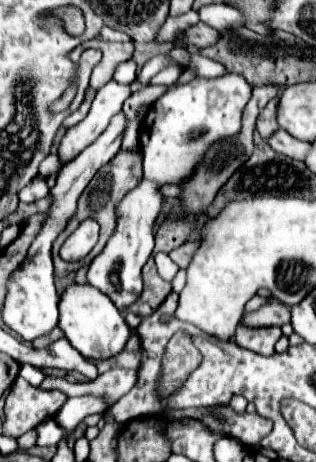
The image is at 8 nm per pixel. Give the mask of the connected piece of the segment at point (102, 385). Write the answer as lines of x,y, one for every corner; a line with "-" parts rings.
109,370
105,374
99,374
99,378
95,382
69,382
65,378
45,378
45,382
41,384
41,388
45,390
63,390
63,394
67,396
83,396
83,394
93,394
93,396
101,396
105,394
105,412
125,394
129,392
129,388
133,388
133,384
137,382
137,372
135,370

